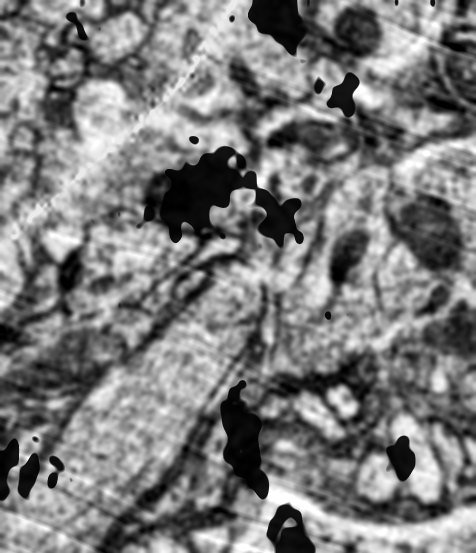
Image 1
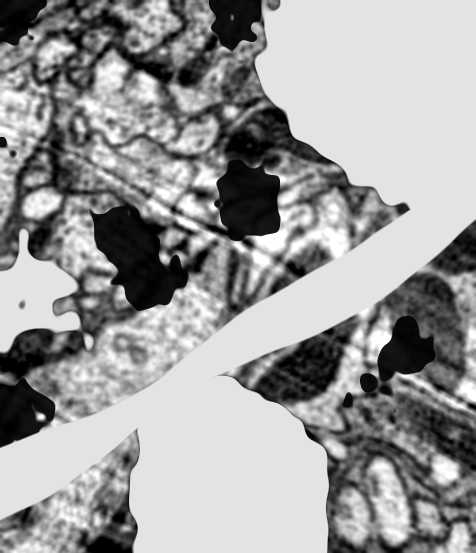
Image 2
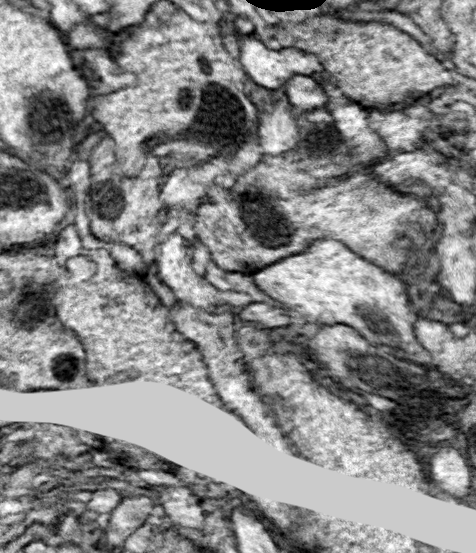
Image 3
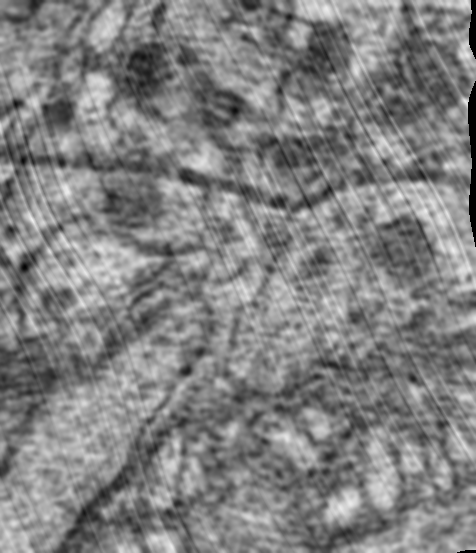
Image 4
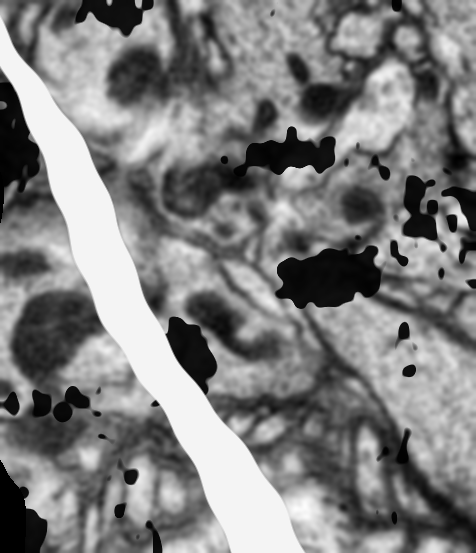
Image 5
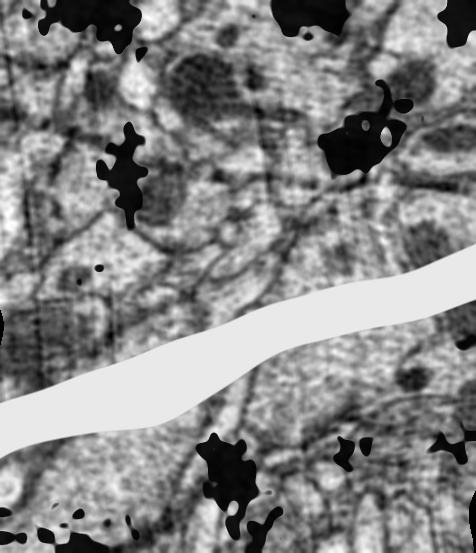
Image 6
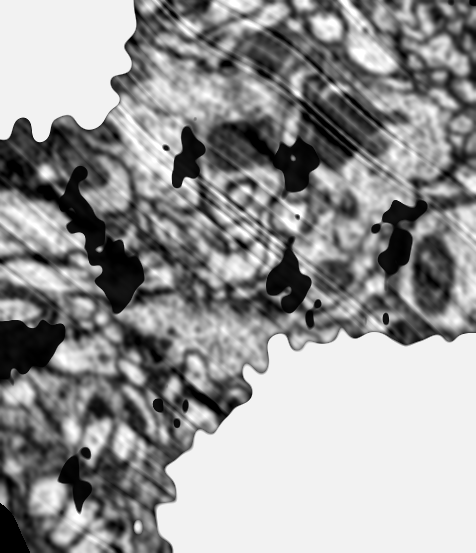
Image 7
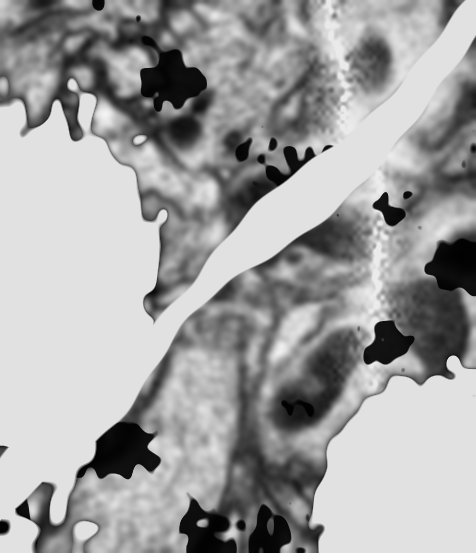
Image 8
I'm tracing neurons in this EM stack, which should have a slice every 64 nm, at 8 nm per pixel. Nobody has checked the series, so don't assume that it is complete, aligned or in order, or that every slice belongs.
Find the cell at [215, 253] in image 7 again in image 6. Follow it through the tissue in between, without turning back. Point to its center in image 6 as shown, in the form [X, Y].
[260, 232]

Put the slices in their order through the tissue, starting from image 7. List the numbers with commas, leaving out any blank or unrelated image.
7, 3, 6, 4, 1, 5, 8, 2

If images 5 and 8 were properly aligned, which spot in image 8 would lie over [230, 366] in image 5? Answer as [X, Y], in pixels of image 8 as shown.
[333, 427]

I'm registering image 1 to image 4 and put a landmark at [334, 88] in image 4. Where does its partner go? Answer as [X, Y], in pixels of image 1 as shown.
[363, 75]

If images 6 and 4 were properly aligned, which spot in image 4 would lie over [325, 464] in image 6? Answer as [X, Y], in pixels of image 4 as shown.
[316, 413]

